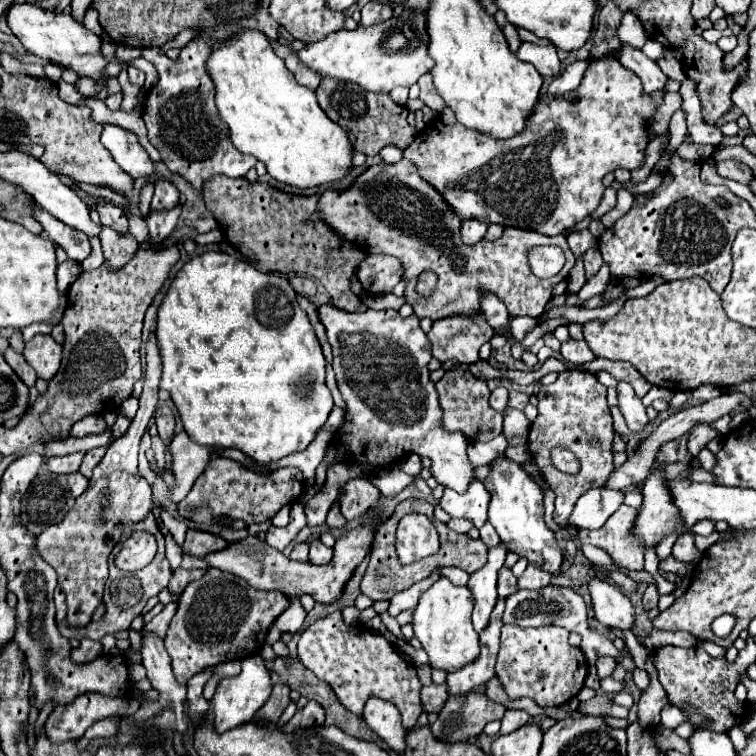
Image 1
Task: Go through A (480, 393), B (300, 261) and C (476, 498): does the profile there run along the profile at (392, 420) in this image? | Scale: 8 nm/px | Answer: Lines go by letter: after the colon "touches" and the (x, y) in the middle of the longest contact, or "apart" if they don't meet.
A: touches (442, 417)
B: touches (338, 307)
C: touches (456, 490)

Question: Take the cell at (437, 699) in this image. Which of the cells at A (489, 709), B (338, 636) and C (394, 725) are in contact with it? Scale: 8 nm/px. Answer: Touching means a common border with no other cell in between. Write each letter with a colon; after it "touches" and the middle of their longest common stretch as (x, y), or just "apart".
A: touches (443, 705)
B: touches (420, 699)
C: apart

